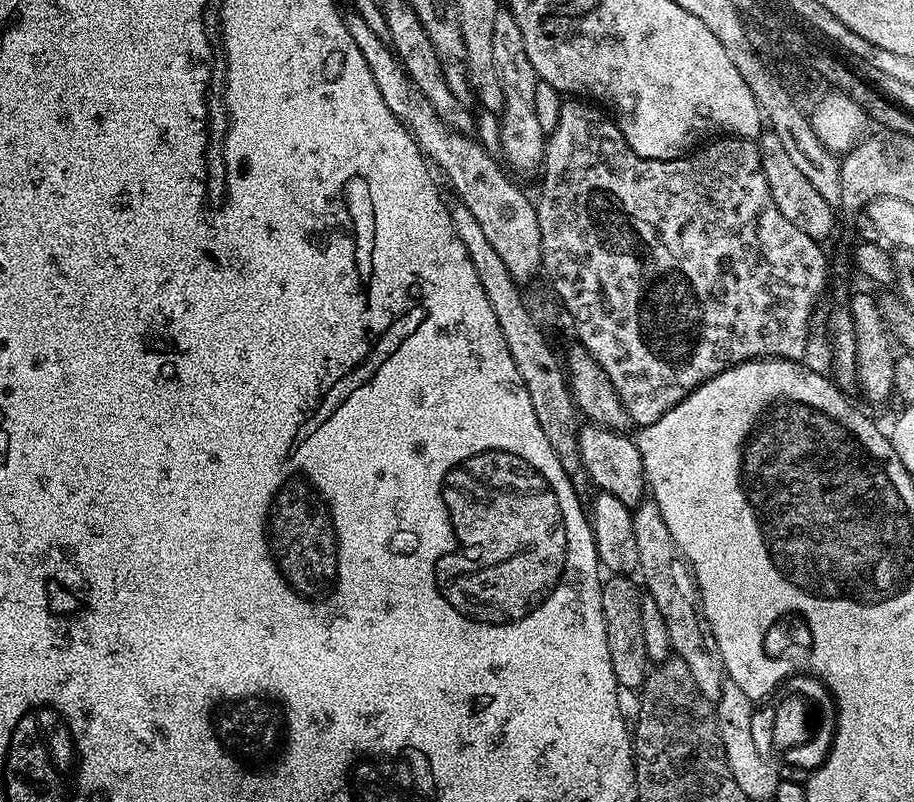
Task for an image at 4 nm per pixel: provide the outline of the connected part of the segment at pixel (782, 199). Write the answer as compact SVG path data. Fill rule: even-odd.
M771 130L765 131L758 140L762 170L766 174L766 186L770 186L770 198L774 198L774 206L795 227L804 234L814 238L817 242L824 242L836 224L835 207L826 202L826 198L819 193L799 169L794 167L794 161L786 151L786 145Z

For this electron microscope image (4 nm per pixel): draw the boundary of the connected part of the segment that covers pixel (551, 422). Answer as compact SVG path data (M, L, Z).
M459 202L449 207L448 213L454 222L454 230L458 230L458 238L462 238L462 246L466 246L470 262L474 262L478 282L482 282L482 290L486 290L486 298L498 318L498 327L502 330L502 338L506 338L510 358L514 358L514 366L518 366L518 374L526 382L534 415L538 417L538 426L542 426L542 434L546 434L550 446L554 446L554 454L558 454L558 462L562 462L562 470L566 470L573 486L577 490L584 490L584 487L589 487L590 481L578 450L582 420L578 415L576 401L572 398L565 365L561 357L560 360L556 357L556 352L552 349L551 342L544 337L539 322L532 317L532 312L520 293L521 285L510 274L510 270L506 270L506 265L494 251L494 246L490 246L490 241L486 239L482 225L474 219L474 214L470 214L470 210L466 210L466 206Z

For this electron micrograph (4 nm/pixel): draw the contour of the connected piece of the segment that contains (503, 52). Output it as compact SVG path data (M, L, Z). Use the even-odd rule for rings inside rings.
M501 6L494 14L494 66L504 95L504 109L498 113L500 121L500 152L503 159L518 172L532 172L544 163L546 133L538 123L534 110L534 90L538 79L530 57L526 55L526 42L522 42L522 30L518 30L516 16Z

